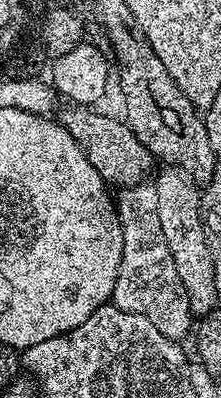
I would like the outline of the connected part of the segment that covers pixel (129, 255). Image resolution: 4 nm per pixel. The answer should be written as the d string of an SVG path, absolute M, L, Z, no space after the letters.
M140 183L126 186L118 194L117 208L119 222L123 232L123 250L121 251L121 267L117 267L117 279L111 292L111 301L121 311L133 311L133 315L145 315L161 335L172 339L183 339L193 329L193 314L189 307L189 295L185 291L185 283L181 283L181 275L177 275L177 263L173 263L173 254L169 251L169 243L165 243L165 231L161 231L161 214L157 211L157 191L154 184Z

